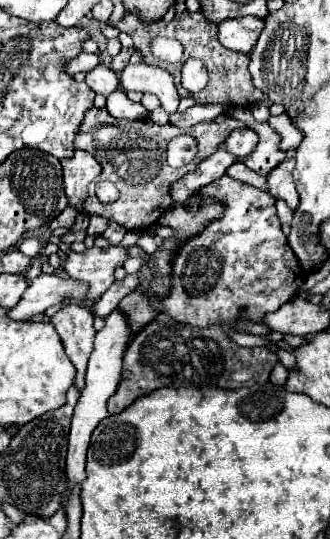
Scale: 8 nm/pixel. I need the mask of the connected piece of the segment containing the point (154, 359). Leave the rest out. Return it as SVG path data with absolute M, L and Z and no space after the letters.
M158 315L148 327L140 329L124 357L122 381L116 389L116 395L108 399L108 413L120 413L126 409L134 399L142 397L160 387L224 387L236 389L244 385L268 383L270 371L278 363L276 353L268 347L238 347L228 339L228 335L218 327L184 327L182 323L172 321L170 317Z

